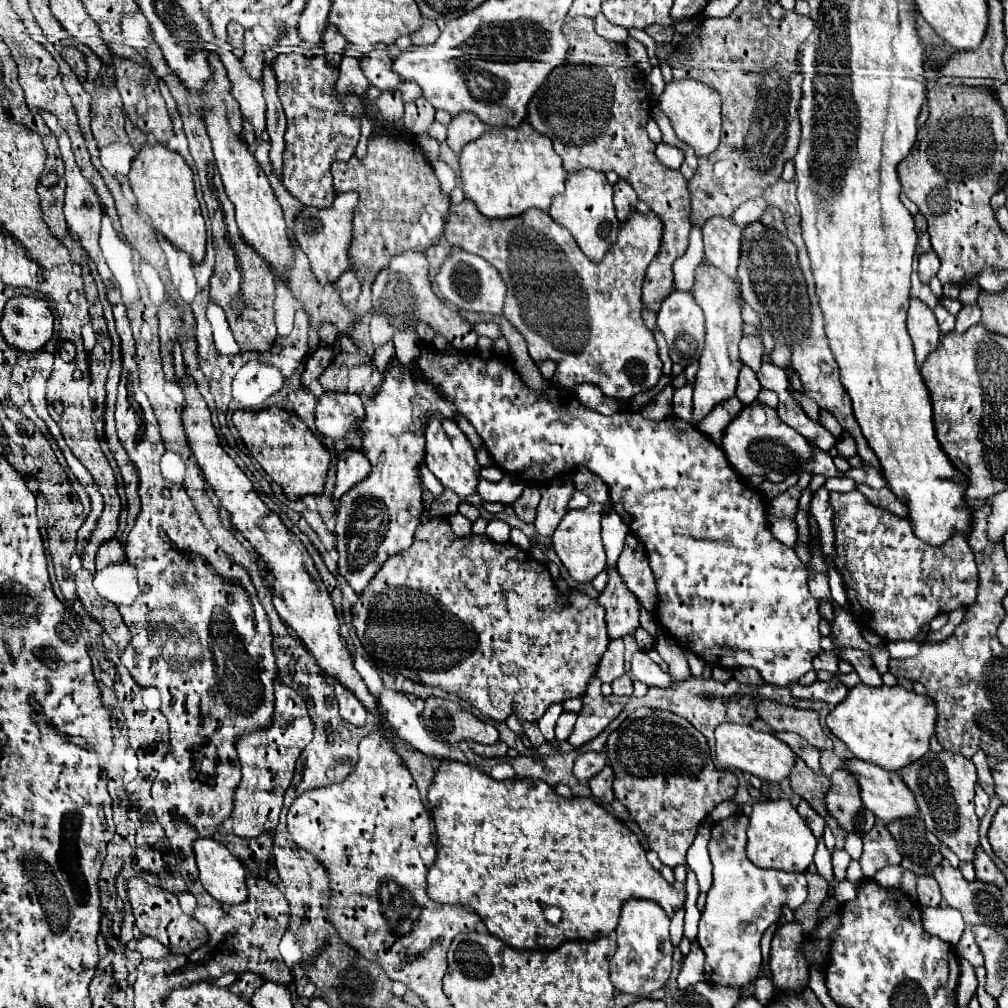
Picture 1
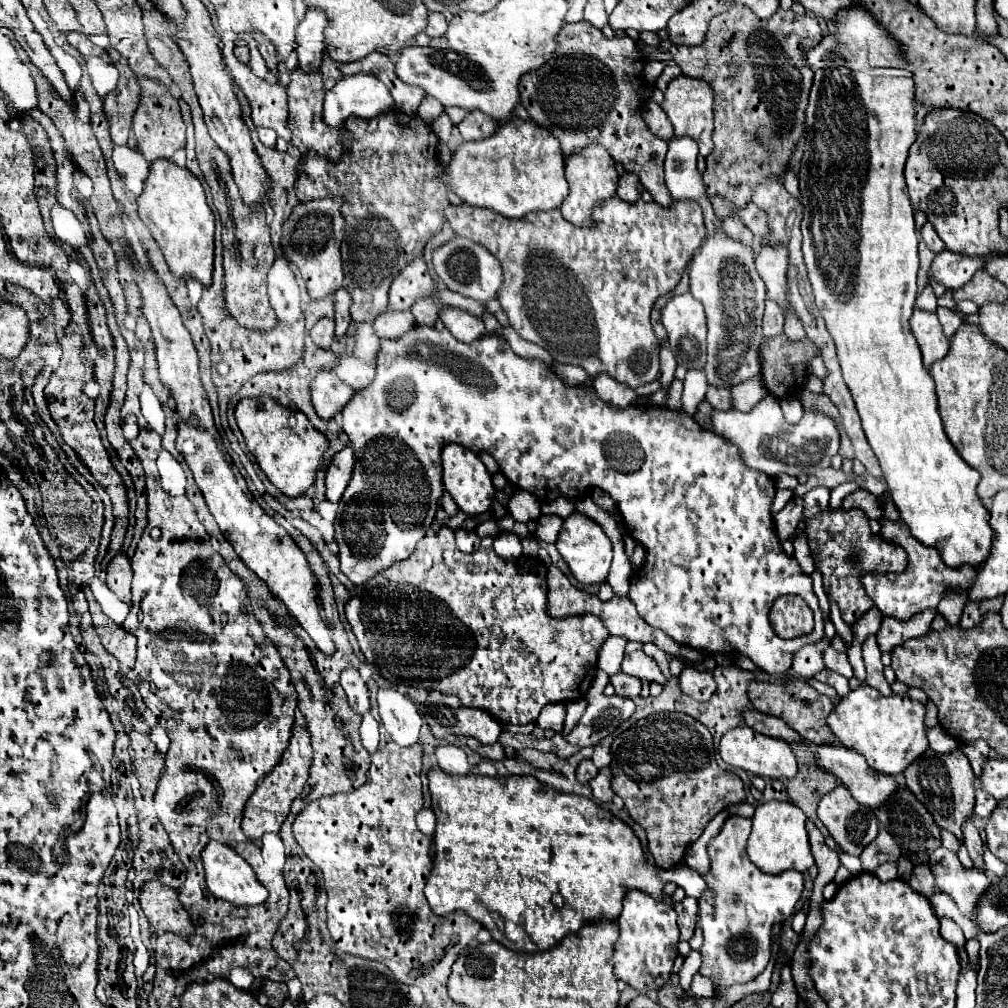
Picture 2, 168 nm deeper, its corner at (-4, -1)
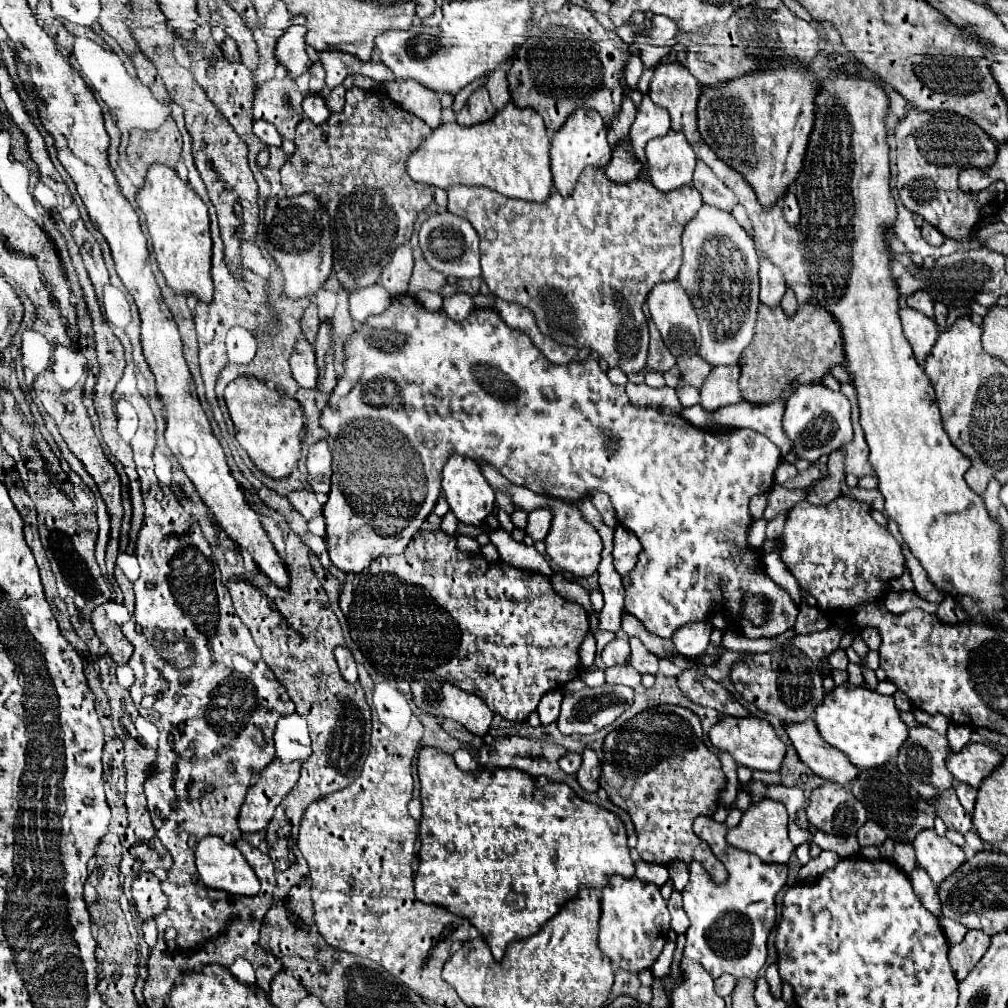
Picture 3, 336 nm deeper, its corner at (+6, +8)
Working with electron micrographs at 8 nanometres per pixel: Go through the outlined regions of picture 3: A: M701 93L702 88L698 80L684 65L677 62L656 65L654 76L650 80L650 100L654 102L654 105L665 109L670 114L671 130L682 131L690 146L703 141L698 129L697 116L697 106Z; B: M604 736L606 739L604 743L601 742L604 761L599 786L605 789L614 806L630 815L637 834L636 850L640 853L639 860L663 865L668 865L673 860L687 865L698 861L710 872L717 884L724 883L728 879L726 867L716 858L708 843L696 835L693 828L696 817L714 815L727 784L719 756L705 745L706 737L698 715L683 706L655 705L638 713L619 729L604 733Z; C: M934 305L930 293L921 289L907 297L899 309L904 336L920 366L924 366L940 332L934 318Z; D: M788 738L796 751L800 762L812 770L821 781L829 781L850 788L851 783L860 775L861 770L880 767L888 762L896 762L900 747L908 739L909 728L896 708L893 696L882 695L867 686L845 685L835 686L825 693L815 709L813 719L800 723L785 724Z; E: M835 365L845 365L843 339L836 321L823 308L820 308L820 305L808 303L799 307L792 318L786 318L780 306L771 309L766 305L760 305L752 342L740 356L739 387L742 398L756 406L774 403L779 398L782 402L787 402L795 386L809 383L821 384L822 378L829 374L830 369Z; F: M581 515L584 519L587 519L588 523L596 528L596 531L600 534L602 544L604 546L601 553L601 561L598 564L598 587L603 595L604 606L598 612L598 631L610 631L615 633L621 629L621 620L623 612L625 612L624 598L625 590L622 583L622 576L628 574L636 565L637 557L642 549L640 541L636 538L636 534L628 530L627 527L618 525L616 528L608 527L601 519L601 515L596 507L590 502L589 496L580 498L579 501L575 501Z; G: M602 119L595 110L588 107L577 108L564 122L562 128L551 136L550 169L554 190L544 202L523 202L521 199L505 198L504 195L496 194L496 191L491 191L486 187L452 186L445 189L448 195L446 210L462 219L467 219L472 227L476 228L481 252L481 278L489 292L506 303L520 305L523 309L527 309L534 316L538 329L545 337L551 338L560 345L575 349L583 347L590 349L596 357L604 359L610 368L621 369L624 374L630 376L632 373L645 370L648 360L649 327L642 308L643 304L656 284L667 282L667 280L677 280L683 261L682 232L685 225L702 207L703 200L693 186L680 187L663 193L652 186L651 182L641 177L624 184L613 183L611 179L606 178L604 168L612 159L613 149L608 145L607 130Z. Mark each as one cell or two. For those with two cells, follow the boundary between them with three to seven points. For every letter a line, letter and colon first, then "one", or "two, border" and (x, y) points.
A: one
B: one
C: two, border (903, 304), (916, 308), (933, 318)
D: two, border (813, 719), (819, 734), (829, 744), (839, 749), (860, 770)
E: one
F: two, border (615, 528), (611, 555), (613, 566), (621, 576)
G: two, border (603, 168), (590, 165), (577, 178), (573, 189), (567, 196), (564, 197), (554, 189)

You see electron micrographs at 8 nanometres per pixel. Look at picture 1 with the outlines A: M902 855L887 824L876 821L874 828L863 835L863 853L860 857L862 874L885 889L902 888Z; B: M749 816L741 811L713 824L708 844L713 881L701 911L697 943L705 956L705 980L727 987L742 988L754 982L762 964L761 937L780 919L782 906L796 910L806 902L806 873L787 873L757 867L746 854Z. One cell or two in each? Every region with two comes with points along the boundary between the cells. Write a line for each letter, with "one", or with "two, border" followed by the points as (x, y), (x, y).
A: two, border (900, 865), (889, 865), (881, 868), (873, 876), (873, 879)
B: one

